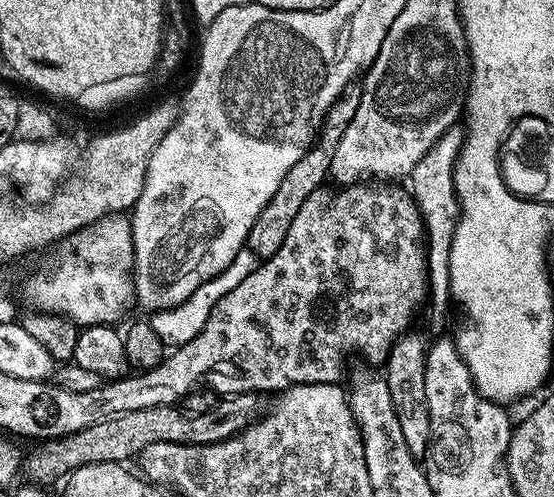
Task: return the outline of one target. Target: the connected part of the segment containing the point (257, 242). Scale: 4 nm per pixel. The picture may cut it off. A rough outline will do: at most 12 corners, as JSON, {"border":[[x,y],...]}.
{"border":[[361,84],[344,87],[310,150],[284,175],[246,240],[276,255],[310,193],[323,188]]}

